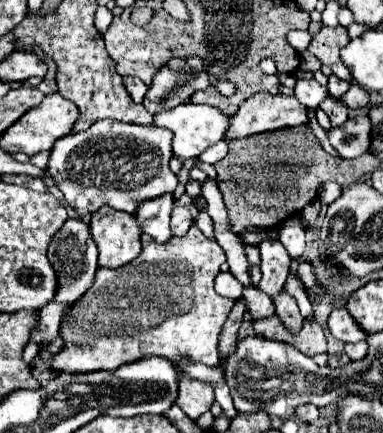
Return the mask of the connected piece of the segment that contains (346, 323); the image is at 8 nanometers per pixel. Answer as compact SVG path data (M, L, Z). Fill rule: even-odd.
M339 308L339 310L333 310L329 314L329 320L327 320L327 326L331 330L331 334L341 340L341 342L361 342L367 338L365 330L361 330L357 326L357 322L353 322L353 316L345 310L345 308Z

